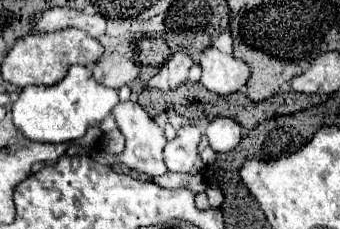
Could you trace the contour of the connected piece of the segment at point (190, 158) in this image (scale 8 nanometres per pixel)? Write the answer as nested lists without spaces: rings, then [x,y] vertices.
[[[184,125],[178,129],[176,137],[166,143],[164,147],[164,161],[168,171],[178,173],[202,173],[204,163],[198,155],[198,143],[200,143],[200,129],[196,125]]]

